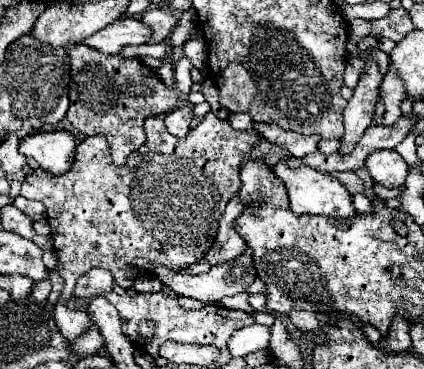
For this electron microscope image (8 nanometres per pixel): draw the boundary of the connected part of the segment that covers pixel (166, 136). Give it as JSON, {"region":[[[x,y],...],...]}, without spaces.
{"region":[[[208,112],[208,114],[200,120],[200,124],[198,124],[196,128],[192,128],[192,130],[188,132],[188,136],[184,136],[184,140],[180,140],[178,136],[172,136],[172,134],[164,128],[162,118],[158,118],[158,116],[148,118],[148,120],[144,122],[144,130],[146,130],[146,144],[144,144],[142,148],[138,148],[136,152],[132,152],[130,158],[128,158],[128,162],[126,162],[126,166],[122,166],[122,168],[116,166],[116,164],[112,162],[112,158],[110,158],[110,148],[108,148],[108,142],[104,140],[104,136],[88,136],[88,138],[84,138],[84,140],[76,146],[76,160],[74,160],[72,168],[68,170],[68,174],[52,176],[50,172],[46,172],[46,170],[42,170],[42,168],[36,168],[36,170],[34,170],[32,174],[28,174],[28,176],[24,178],[24,182],[22,182],[22,192],[20,192],[20,194],[22,194],[24,198],[40,200],[40,202],[46,206],[46,220],[48,220],[50,230],[52,230],[54,252],[56,252],[56,256],[58,256],[58,264],[56,264],[54,272],[64,280],[64,288],[62,288],[62,292],[60,292],[58,304],[54,306],[54,318],[56,318],[56,324],[58,324],[60,334],[66,338],[66,342],[70,344],[72,352],[74,352],[74,342],[76,342],[78,338],[82,338],[82,336],[88,332],[88,328],[90,328],[90,324],[82,324],[82,312],[70,312],[70,310],[66,308],[66,300],[74,296],[76,280],[78,280],[82,274],[86,274],[86,272],[88,272],[90,268],[94,268],[94,266],[106,268],[106,270],[110,270],[110,272],[116,276],[116,282],[118,282],[122,288],[130,288],[132,282],[134,282],[138,276],[144,276],[144,272],[148,272],[154,264],[162,264],[162,266],[172,268],[174,272],[178,272],[178,270],[182,270],[182,268],[186,268],[186,266],[190,266],[190,264],[194,264],[194,262],[200,262],[200,258],[202,258],[204,252],[210,248],[210,244],[212,244],[212,240],[214,240],[214,236],[216,236],[218,218],[222,216],[222,212],[224,212],[228,200],[240,190],[240,176],[238,176],[240,164],[242,164],[244,160],[248,160],[248,158],[266,158],[266,164],[268,164],[268,166],[274,166],[274,164],[280,162],[280,160],[292,160],[292,156],[288,156],[288,152],[284,152],[284,148],[280,148],[278,144],[268,144],[266,140],[260,140],[260,136],[256,136],[256,132],[252,132],[252,130],[234,130],[234,128],[228,124],[228,120],[220,120],[214,112]]]}

